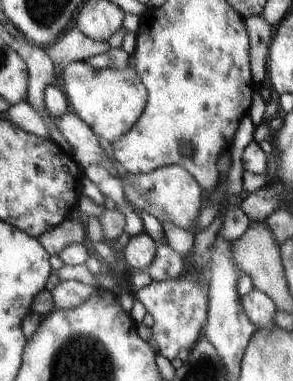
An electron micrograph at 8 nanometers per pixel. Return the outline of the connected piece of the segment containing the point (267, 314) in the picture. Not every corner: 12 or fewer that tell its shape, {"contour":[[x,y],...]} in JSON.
{"contour":[[254,288],[242,297],[247,318],[269,332],[277,309],[267,294]]}

